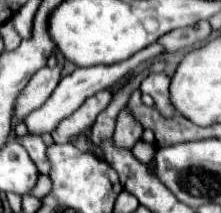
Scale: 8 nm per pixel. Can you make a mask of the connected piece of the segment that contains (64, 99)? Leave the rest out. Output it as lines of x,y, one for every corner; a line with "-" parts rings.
150,44
146,46
144,50
140,50
138,54
134,54
132,58
128,60
122,60
118,64
110,64
110,66
90,66
90,68
76,68
72,74
64,76
60,80
60,84
56,86
56,90
52,92
52,96
38,108
34,110
32,114
28,114
28,118
24,120
26,128
28,128
28,134
34,134
34,136
42,136
46,132
52,132
64,118
68,118
72,112
76,112
82,102
90,96
94,96
96,92
100,90
106,90
106,88
112,88
116,82
124,80
140,62
144,62
146,58
154,58
154,56
160,56
162,54
162,46
160,44

